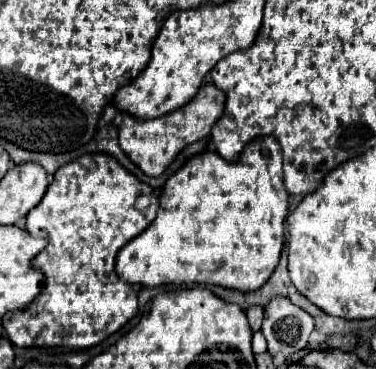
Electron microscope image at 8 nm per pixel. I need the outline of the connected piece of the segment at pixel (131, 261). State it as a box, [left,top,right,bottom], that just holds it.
[115,136,289,290]

